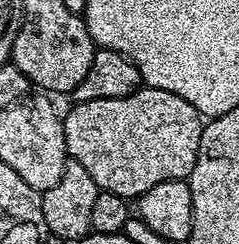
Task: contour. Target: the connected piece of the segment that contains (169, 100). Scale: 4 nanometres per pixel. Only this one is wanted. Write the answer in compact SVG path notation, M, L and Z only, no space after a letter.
M142 87L126 97L78 101L72 107L74 109L63 117L65 151L72 160L83 163L87 175L95 179L100 192L136 199L158 183L186 180L195 167L203 118L187 99L179 99L179 95L171 95L171 91Z

